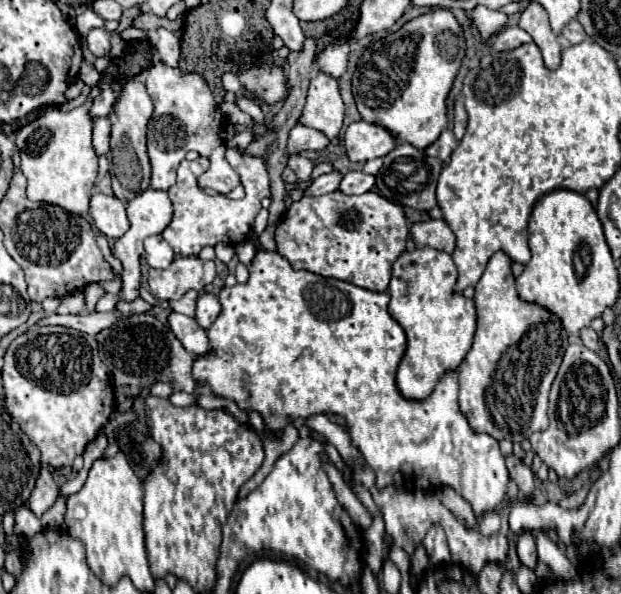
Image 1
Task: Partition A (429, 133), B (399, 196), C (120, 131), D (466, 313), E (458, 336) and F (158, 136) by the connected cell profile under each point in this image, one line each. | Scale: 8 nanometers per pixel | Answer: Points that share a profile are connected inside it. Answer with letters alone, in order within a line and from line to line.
A
B
C
D E
F

